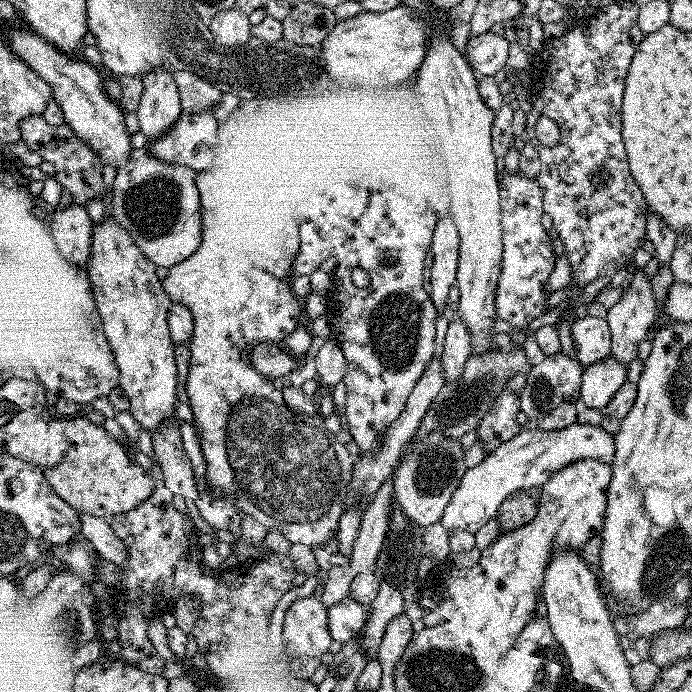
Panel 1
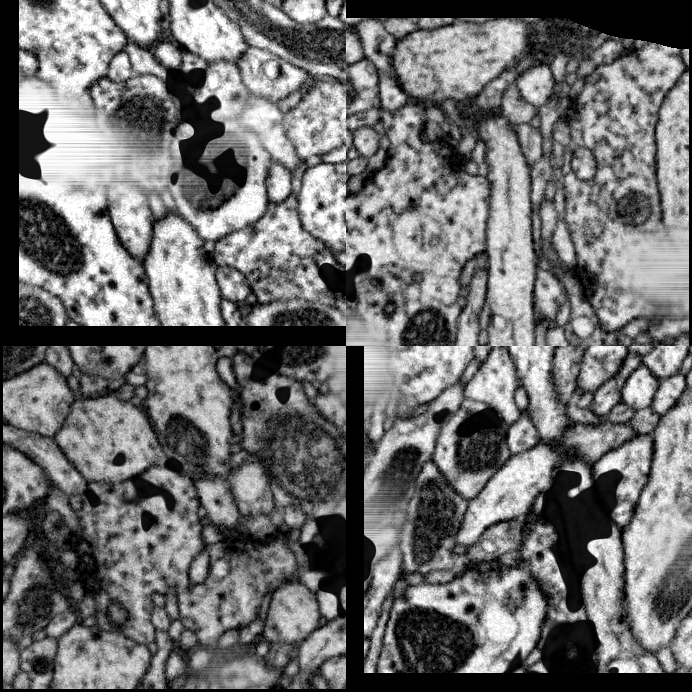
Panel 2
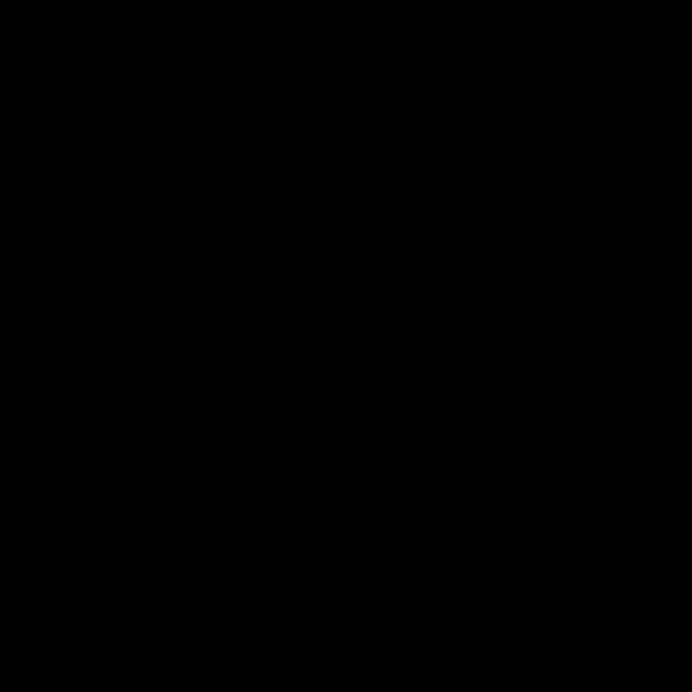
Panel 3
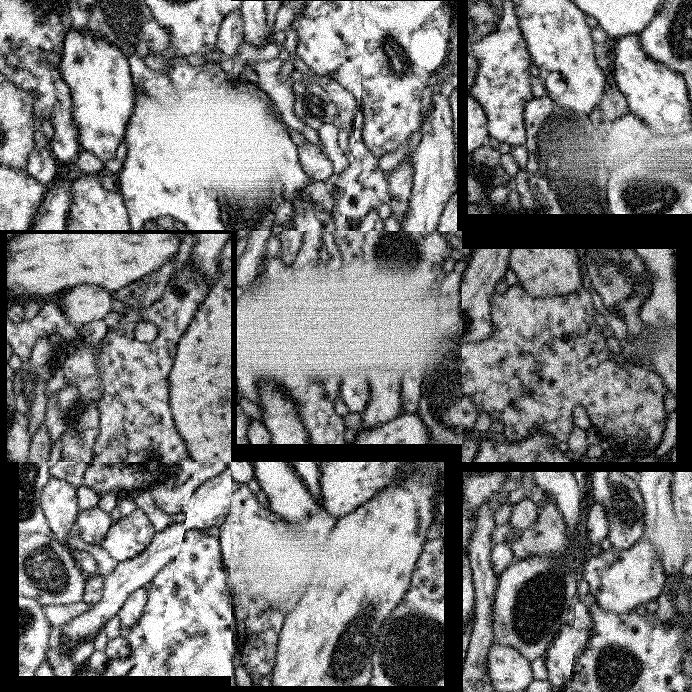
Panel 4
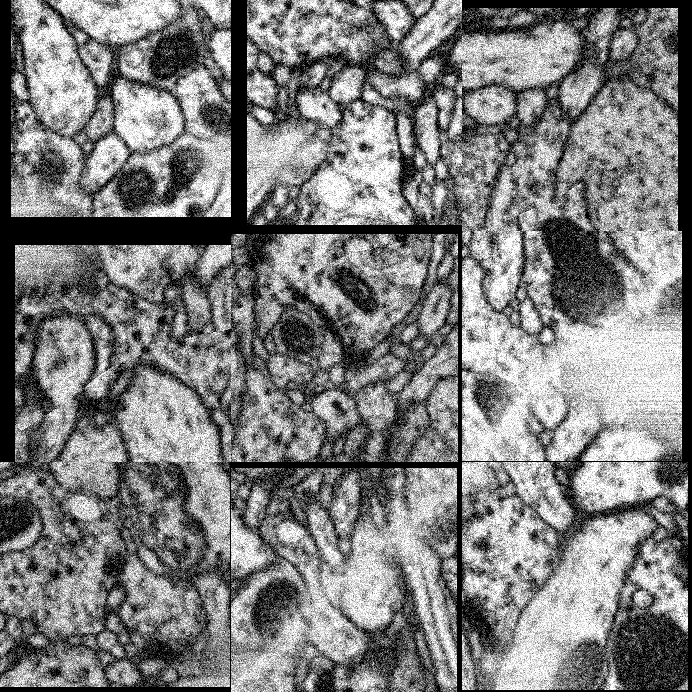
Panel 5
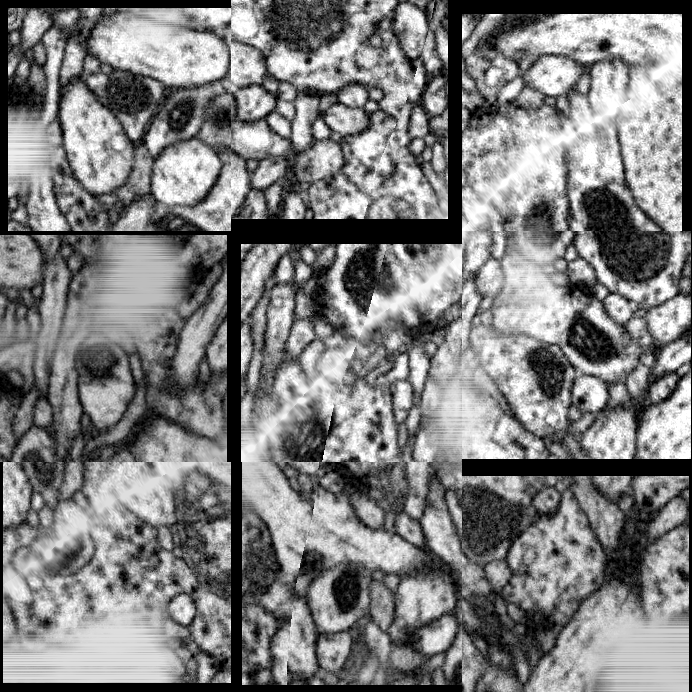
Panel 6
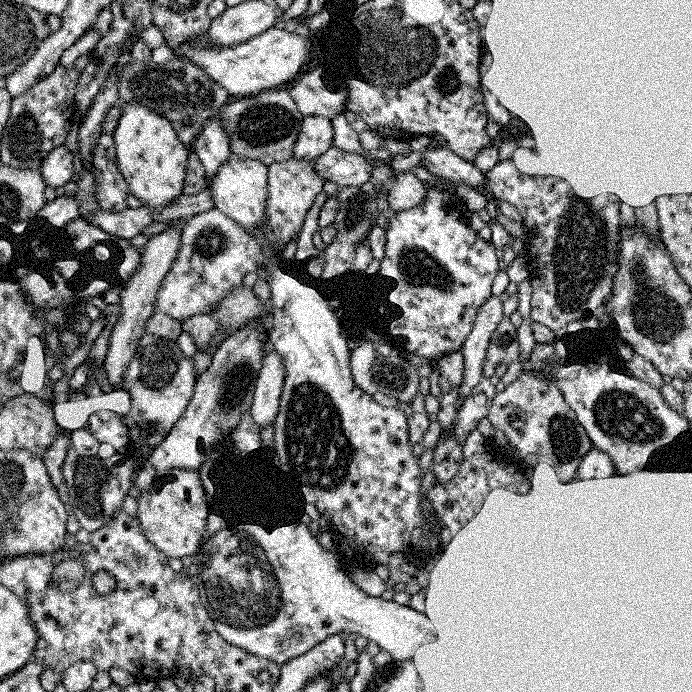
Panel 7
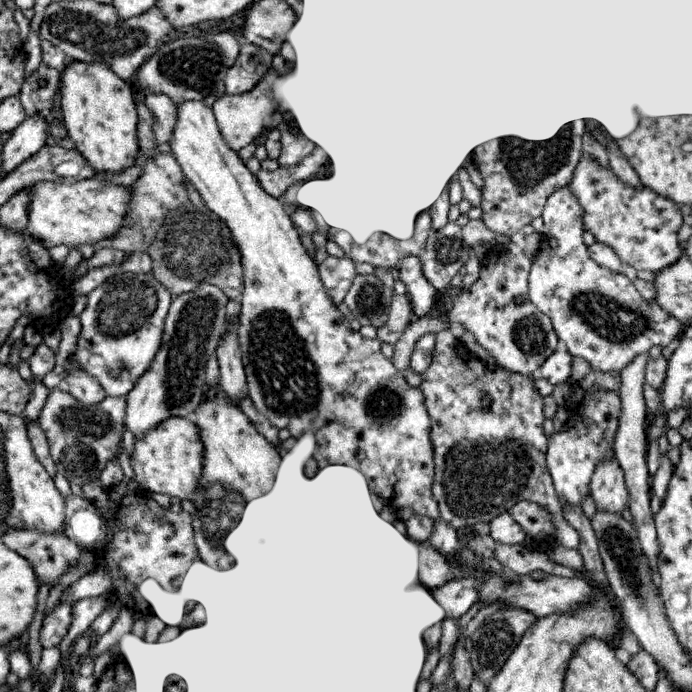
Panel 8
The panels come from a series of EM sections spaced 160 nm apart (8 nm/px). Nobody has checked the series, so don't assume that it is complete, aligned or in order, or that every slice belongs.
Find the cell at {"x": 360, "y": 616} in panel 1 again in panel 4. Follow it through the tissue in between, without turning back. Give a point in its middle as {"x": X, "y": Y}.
{"x": 564, "y": 658}

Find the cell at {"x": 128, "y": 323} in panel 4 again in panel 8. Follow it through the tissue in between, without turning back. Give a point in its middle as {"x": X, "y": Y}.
{"x": 641, "y": 227}

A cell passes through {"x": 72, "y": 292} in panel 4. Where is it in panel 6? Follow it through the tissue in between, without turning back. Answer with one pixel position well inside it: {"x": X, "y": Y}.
{"x": 550, "y": 75}

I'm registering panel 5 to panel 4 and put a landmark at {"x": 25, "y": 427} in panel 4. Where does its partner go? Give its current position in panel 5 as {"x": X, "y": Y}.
{"x": 439, "y": 215}

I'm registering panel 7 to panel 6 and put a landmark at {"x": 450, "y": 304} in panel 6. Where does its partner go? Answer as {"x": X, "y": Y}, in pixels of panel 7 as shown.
{"x": 462, "y": 352}

